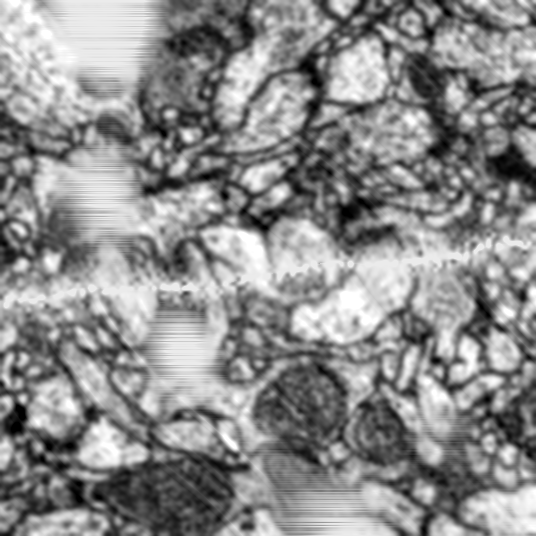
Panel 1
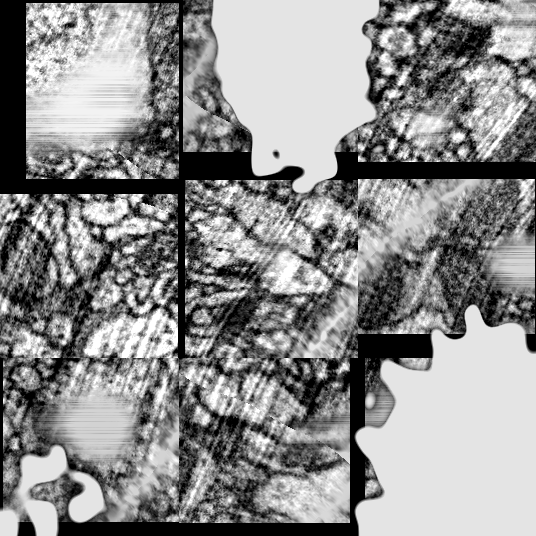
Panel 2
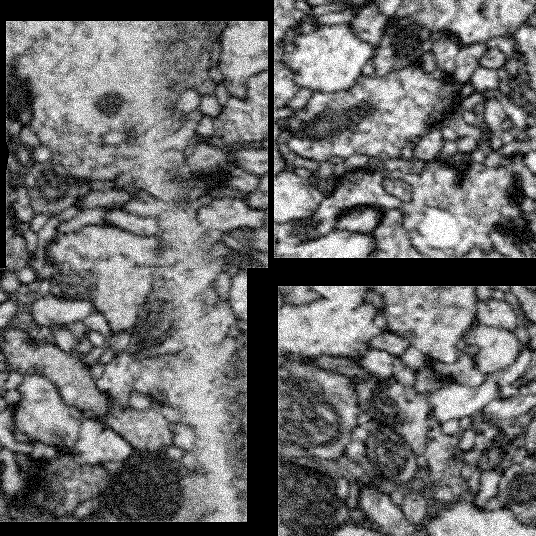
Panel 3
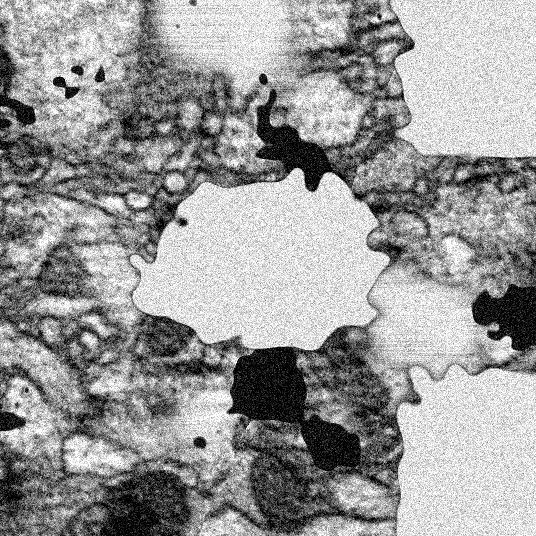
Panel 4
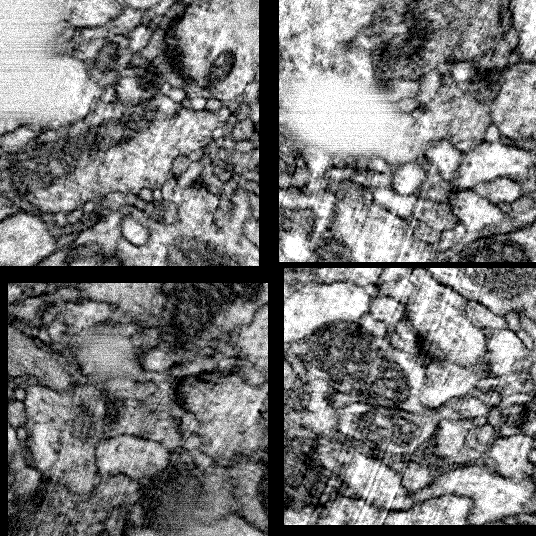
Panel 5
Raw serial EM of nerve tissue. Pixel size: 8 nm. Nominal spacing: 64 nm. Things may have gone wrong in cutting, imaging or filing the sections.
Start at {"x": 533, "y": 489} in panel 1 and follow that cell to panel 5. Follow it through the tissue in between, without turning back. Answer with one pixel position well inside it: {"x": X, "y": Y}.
{"x": 494, "y": 496}

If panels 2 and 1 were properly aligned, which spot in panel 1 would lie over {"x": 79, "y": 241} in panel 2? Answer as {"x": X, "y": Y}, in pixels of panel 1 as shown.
{"x": 434, "y": 414}

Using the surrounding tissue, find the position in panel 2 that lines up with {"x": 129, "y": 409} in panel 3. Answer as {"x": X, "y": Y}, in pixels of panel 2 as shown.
{"x": 337, "y": 242}

